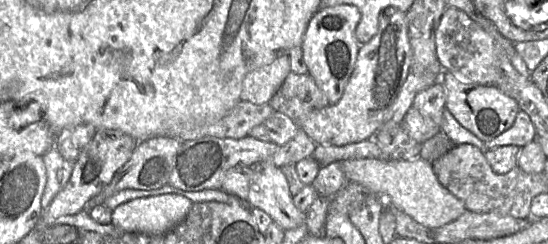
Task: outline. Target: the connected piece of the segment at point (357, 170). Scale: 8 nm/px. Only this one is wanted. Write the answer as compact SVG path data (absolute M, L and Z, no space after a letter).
M353 158L341 162L346 181L356 182L370 193L379 195L389 204L416 222L439 227L457 220L465 211L464 203L449 192L438 180L433 163L422 158L383 161L375 158Z

